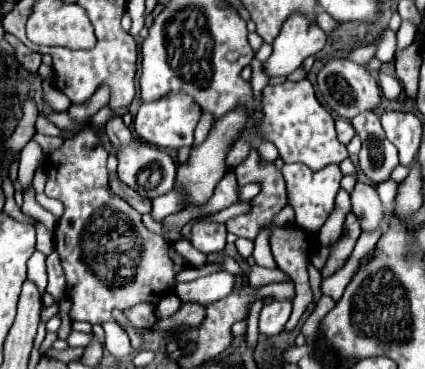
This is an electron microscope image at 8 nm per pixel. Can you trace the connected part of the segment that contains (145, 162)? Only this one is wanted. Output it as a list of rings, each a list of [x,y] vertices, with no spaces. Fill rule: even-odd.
[[[120,115],[110,117],[104,129],[106,129],[106,135],[110,137],[112,145],[120,149],[116,155],[118,155],[118,177],[122,179],[122,183],[126,183],[128,187],[136,189],[142,197],[148,197],[148,199],[164,195],[164,193],[168,193],[174,187],[176,165],[174,165],[174,161],[164,151],[158,151],[156,147],[152,147],[148,143],[136,141],[132,137],[130,129],[124,125],[124,121],[122,121]],[[154,177],[158,177],[158,181],[152,181]]]

